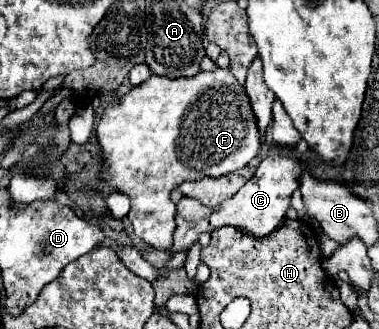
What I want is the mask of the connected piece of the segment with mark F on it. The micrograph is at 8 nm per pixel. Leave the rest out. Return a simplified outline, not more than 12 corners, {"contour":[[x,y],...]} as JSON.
{"contour":[[231,68],[153,74],[105,108],[103,180],[173,244],[171,190],[261,150]]}

